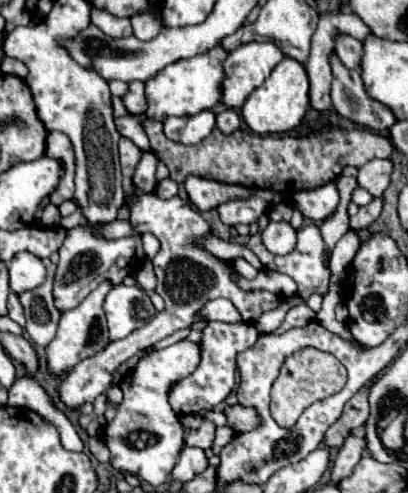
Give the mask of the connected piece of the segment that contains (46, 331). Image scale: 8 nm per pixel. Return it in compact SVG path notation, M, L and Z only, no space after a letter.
M54 265L48 267L48 277L40 287L18 295L26 315L26 331L32 337L32 341L42 347L46 347L54 339L60 319L60 311L54 307L52 279L54 279Z

